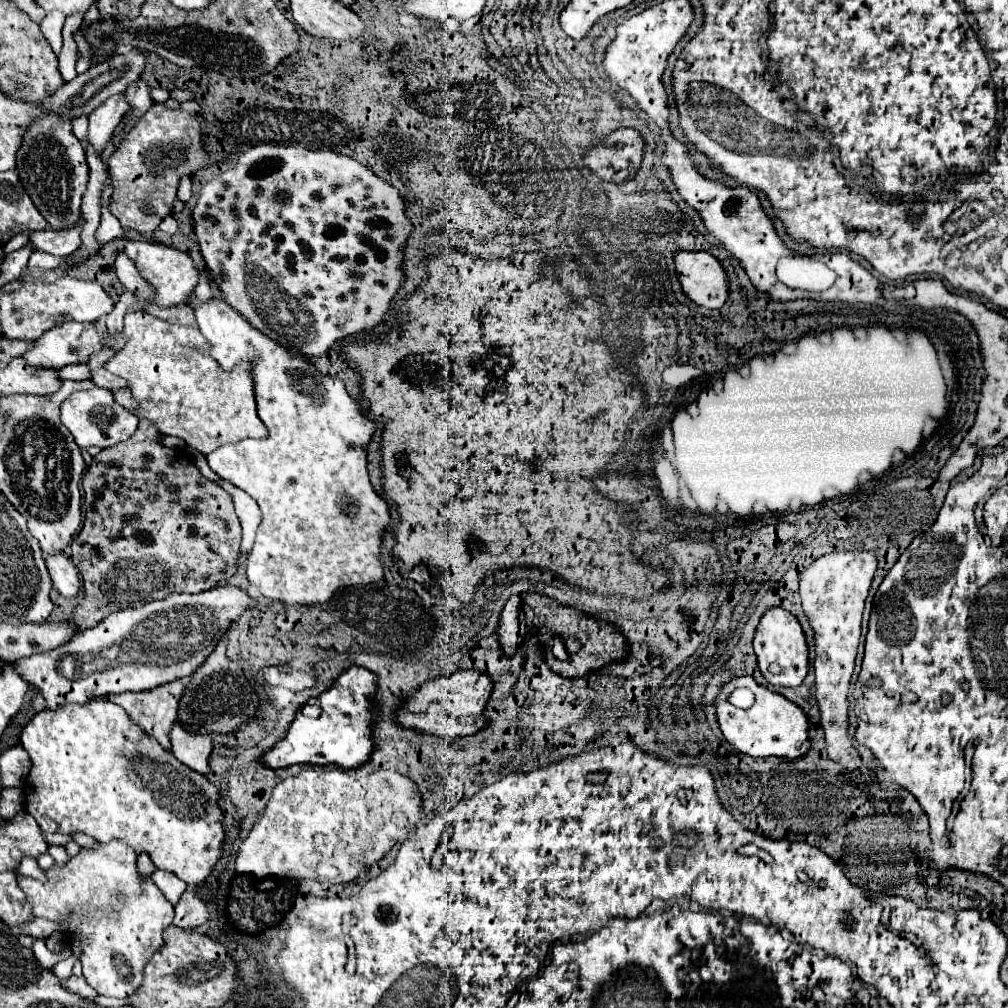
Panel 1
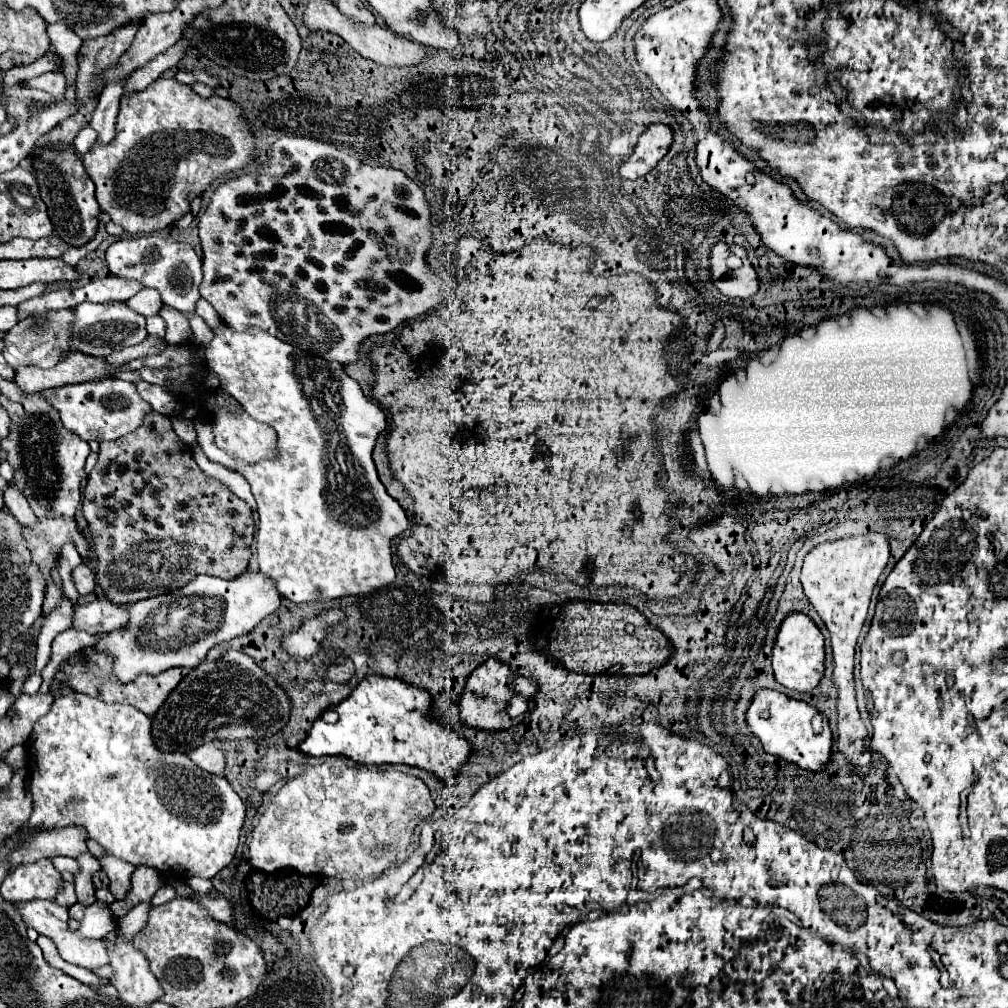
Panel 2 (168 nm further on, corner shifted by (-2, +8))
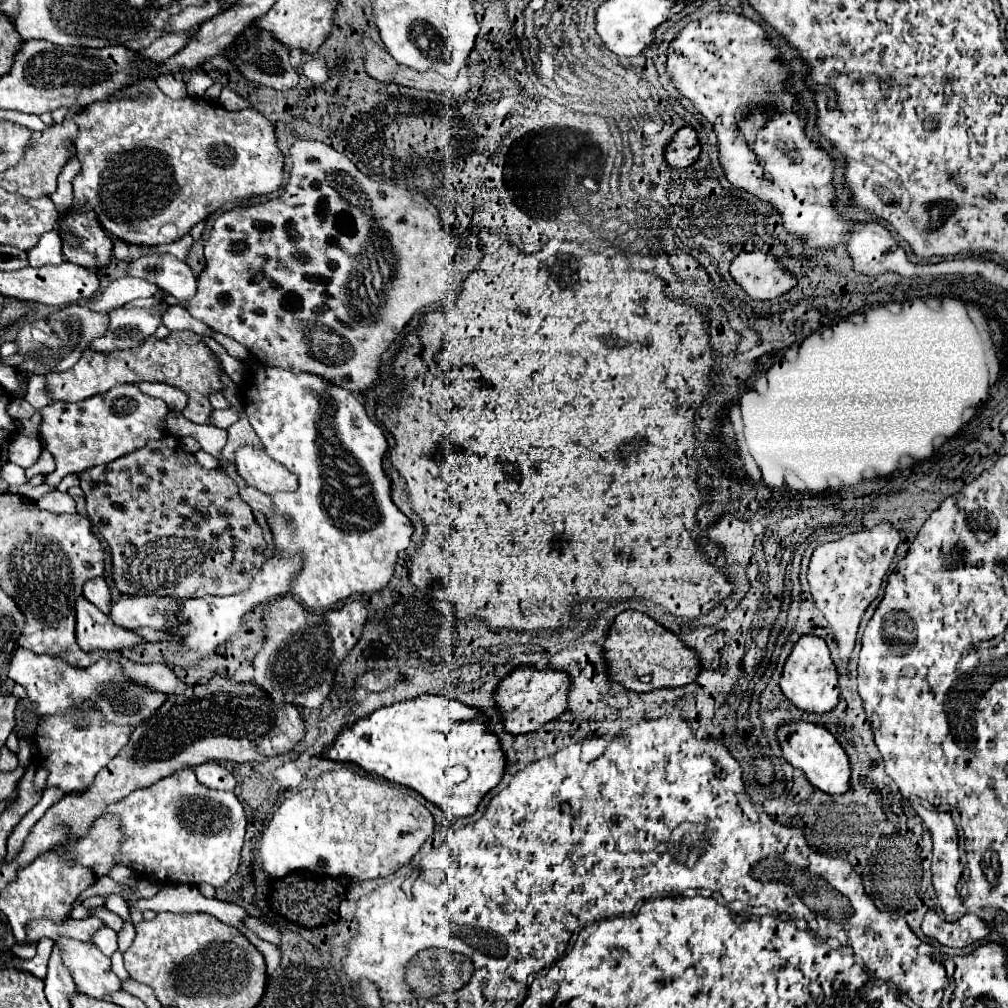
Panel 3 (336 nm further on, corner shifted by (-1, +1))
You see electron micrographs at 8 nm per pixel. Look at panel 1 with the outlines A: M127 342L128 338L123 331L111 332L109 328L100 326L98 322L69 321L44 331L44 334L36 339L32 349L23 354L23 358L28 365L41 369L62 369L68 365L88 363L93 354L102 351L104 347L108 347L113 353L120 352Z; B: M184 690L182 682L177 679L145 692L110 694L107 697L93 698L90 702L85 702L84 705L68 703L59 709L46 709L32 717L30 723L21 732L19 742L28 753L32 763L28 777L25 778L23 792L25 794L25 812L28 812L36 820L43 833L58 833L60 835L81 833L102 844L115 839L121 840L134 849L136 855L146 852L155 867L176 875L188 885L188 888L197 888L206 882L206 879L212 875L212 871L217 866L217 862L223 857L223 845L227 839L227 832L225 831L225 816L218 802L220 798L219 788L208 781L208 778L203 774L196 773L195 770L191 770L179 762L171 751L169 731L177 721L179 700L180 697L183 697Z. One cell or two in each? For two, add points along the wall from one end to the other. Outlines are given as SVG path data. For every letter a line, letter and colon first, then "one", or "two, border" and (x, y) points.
A: one
B: two, border (107, 697), (109, 701), (119, 705), (134, 722), (149, 733), (164, 748), (170, 750)

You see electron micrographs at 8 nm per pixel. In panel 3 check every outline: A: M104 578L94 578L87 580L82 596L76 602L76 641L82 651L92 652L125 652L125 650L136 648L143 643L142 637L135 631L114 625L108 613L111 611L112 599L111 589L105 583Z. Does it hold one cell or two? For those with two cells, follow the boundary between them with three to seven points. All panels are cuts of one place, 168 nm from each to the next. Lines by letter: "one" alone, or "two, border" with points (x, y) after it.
A: two, border (82, 596), (95, 605), (107, 614)

